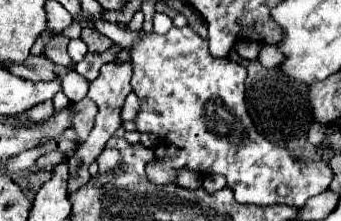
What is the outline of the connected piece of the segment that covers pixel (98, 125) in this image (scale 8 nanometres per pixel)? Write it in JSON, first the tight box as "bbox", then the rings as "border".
{"bbox":[67,60,131,190],"border":[[[127,60],[127,62],[121,62],[121,64],[119,64],[119,62],[103,64],[99,78],[89,84],[87,98],[91,98],[91,100],[97,104],[99,112],[97,112],[97,116],[95,116],[95,128],[91,130],[89,138],[87,138],[85,142],[81,142],[79,148],[73,152],[73,156],[69,156],[69,160],[67,160],[67,164],[69,164],[69,190],[77,190],[77,188],[81,188],[81,186],[85,186],[85,184],[89,182],[89,178],[91,178],[91,176],[89,176],[89,170],[87,170],[89,164],[91,164],[93,160],[97,160],[97,156],[103,152],[107,140],[109,140],[109,138],[117,132],[117,128],[121,126],[121,116],[119,116],[119,112],[121,112],[121,106],[123,106],[127,94],[131,92],[129,80],[131,80],[131,64],[129,64],[129,60]]]}

